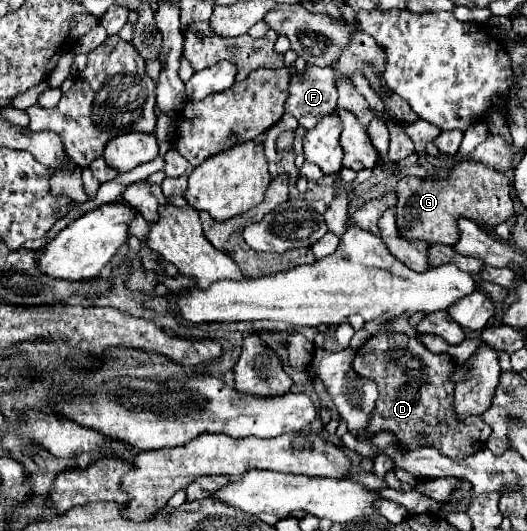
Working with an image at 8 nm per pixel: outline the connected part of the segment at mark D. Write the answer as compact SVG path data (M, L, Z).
M375 334L371 336L359 350L357 356L353 360L353 370L367 378L373 380L377 384L379 390L379 398L375 404L375 410L369 418L369 426L367 426L367 434L369 438L379 434L379 432L391 432L397 438L397 444L403 450L417 450L423 446L431 446L435 450L439 450L443 456L449 458L469 458L471 454L475 454L477 450L481 450L491 434L491 426L483 422L483 418L471 418L471 424L463 424L463 420L459 420L459 416L455 414L453 408L453 380L449 378L453 374L453 358L449 354L433 354L429 352L417 338L405 336L405 334Z

